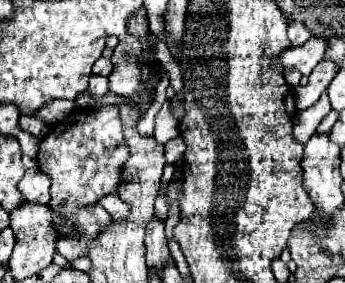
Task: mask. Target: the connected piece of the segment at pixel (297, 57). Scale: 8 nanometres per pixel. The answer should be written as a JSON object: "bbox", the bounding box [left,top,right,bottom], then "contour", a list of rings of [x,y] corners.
{"bbox":[274,36,328,76],"contour":[[[312,36],[312,40],[308,40],[304,46],[290,48],[288,52],[282,52],[282,56],[278,56],[274,60],[274,66],[296,68],[304,76],[310,76],[314,66],[324,58],[326,46],[328,46],[326,36]]]}

